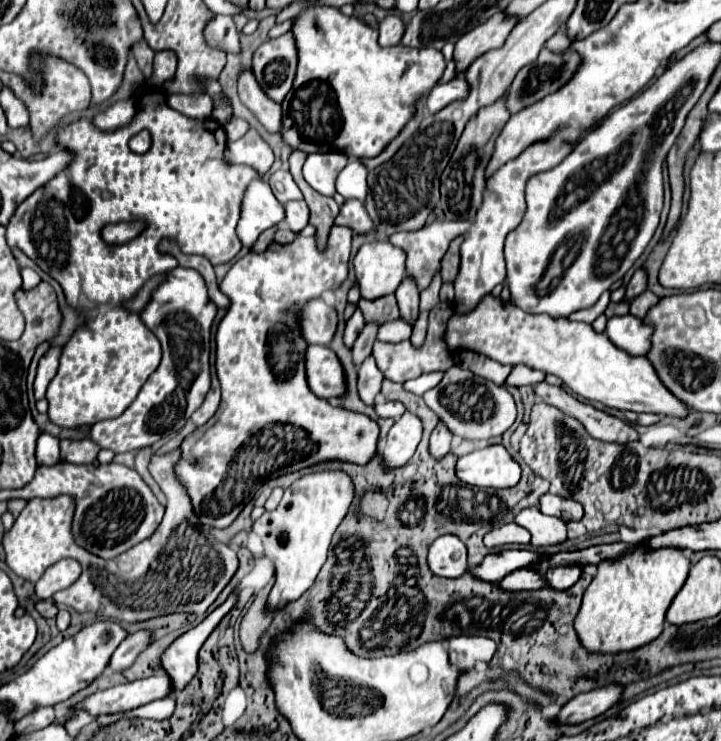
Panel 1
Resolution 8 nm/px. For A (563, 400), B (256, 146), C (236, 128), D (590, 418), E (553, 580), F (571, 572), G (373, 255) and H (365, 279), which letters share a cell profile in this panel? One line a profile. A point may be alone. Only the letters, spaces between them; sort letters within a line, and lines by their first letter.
A D
B
C
E F
G H

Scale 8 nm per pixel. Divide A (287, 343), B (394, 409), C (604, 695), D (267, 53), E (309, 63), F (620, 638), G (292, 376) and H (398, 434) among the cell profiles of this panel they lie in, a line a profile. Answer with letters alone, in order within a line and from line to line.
A G
B
C
D
E
F
H

